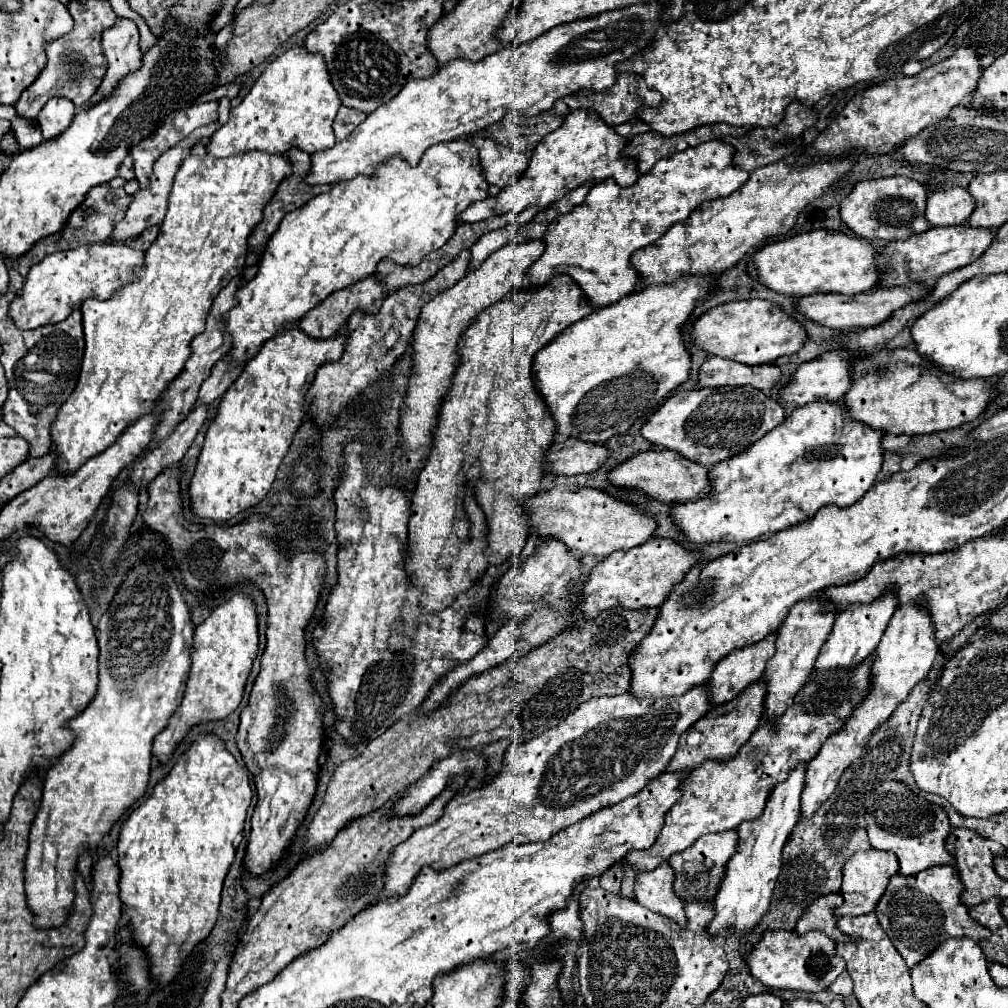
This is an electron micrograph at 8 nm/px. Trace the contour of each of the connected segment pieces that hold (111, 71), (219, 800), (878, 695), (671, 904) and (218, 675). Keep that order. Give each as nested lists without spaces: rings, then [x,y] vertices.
[[[119,17],[113,27],[103,31],[101,45],[103,45],[103,55],[107,59],[107,73],[95,97],[91,97],[93,101],[89,101],[87,105],[99,101],[99,97],[107,97],[107,93],[111,93],[115,81],[119,81],[123,73],[131,73],[131,69],[139,67],[139,57],[143,53],[137,43],[139,43],[139,29],[131,19]]]
[[[199,733],[171,771],[153,787],[149,799],[137,805],[121,825],[117,851],[121,867],[119,897],[125,903],[123,923],[129,921],[133,939],[147,951],[151,975],[157,977],[161,985],[179,973],[185,957],[211,933],[217,921],[221,887],[233,863],[235,849],[243,839],[243,823],[251,797],[253,791],[247,773],[227,751],[225,741],[213,733]]]
[[[903,605],[903,609],[897,609],[881,637],[881,643],[875,649],[875,659],[871,661],[871,689],[863,703],[853,707],[853,713],[847,717],[845,725],[833,733],[819,753],[809,761],[807,773],[805,773],[805,789],[801,793],[801,817],[809,819],[815,815],[815,809],[825,803],[845,769],[863,753],[867,741],[875,733],[887,717],[897,709],[899,703],[905,701],[909,691],[927,677],[935,655],[939,651],[939,645],[935,641],[935,635],[931,633],[931,621],[927,621],[927,613],[923,609],[915,609],[915,605]]]
[[[669,863],[657,865],[653,871],[637,873],[635,877],[635,901],[655,913],[673,919],[679,927],[687,925],[683,903],[671,891],[671,867]]]
[[[235,593],[229,601],[213,609],[213,613],[195,627],[195,649],[191,653],[193,665],[185,689],[185,697],[175,713],[169,717],[169,725],[155,737],[153,755],[161,763],[169,759],[175,745],[185,737],[185,733],[205,721],[223,719],[237,709],[243,697],[251,665],[259,651],[259,617],[251,595]]]

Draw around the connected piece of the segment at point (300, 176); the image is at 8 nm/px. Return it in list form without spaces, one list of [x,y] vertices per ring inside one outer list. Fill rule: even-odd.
[[[293,147],[293,149],[287,151],[287,157],[293,163],[293,173],[291,173],[291,177],[281,181],[275,195],[265,205],[263,219],[259,221],[259,225],[249,235],[249,251],[257,251],[267,243],[267,239],[277,231],[285,213],[305,205],[317,193],[329,191],[333,187],[333,183],[329,183],[329,185],[309,185],[309,183],[305,183],[305,177],[311,169],[311,159],[305,151]]]

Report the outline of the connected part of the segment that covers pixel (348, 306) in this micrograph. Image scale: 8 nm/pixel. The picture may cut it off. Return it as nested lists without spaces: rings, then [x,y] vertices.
[[[369,275],[365,279],[359,279],[357,283],[345,287],[345,289],[339,289],[335,293],[331,293],[325,301],[321,301],[317,307],[313,307],[301,321],[301,329],[311,335],[311,337],[323,337],[327,339],[331,333],[335,333],[335,329],[343,327],[347,323],[347,319],[351,317],[351,313],[355,309],[367,309],[367,313],[377,313],[379,311],[379,305],[383,303],[387,295],[387,289],[383,285],[383,281],[377,277],[377,275]]]

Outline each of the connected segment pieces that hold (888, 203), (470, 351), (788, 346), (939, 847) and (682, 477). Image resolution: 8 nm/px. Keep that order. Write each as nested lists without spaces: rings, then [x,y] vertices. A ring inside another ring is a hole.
[[[883,177],[867,179],[857,183],[851,193],[839,203],[839,213],[843,223],[861,239],[883,239],[883,241],[903,241],[911,235],[919,235],[929,229],[925,221],[925,187],[907,177]]]
[[[561,273],[561,275],[555,275],[551,277],[547,283],[539,285],[537,287],[525,287],[525,289],[519,289],[515,293],[509,293],[507,297],[503,297],[499,303],[493,303],[489,307],[485,307],[473,321],[471,325],[465,329],[465,333],[461,335],[459,339],[459,345],[457,345],[457,355],[459,355],[459,365],[455,369],[455,375],[451,379],[451,387],[447,391],[447,395],[443,397],[441,401],[441,409],[439,409],[439,417],[437,417],[437,429],[433,433],[433,443],[431,443],[431,453],[425,461],[425,467],[421,469],[419,477],[417,477],[417,485],[415,485],[415,493],[413,493],[413,503],[411,503],[411,521],[409,521],[409,549],[411,549],[411,571],[415,573],[415,581],[419,581],[419,585],[423,585],[423,611],[441,611],[447,607],[447,603],[453,603],[455,595],[459,593],[465,593],[473,583],[475,579],[479,579],[491,565],[499,565],[503,563],[505,559],[517,555],[523,547],[525,547],[525,541],[527,541],[527,519],[525,519],[525,511],[521,509],[523,501],[537,493],[541,489],[541,477],[545,475],[543,471],[543,459],[545,459],[545,451],[549,449],[549,445],[553,443],[553,429],[555,429],[555,423],[543,403],[543,399],[537,395],[535,387],[533,387],[533,379],[531,379],[531,363],[533,363],[533,357],[535,353],[545,347],[551,339],[555,339],[561,331],[565,331],[569,325],[573,325],[575,321],[591,315],[595,311],[593,305],[587,303],[587,297],[583,293],[583,289],[579,285],[575,285],[575,281],[571,277],[567,277],[567,273]],[[465,483],[471,483],[473,485],[473,493],[477,497],[477,503],[479,507],[483,509],[485,517],[487,517],[487,527],[489,527],[489,541],[469,541],[467,539],[467,531],[469,531],[469,521],[467,521],[467,513],[463,509],[463,487]]]
[[[763,299],[723,303],[705,311],[691,327],[693,343],[707,355],[731,359],[743,365],[767,365],[777,357],[799,351],[805,343],[805,331],[779,307]],[[773,309],[773,311],[771,311]]]
[[[883,781],[867,799],[867,835],[873,849],[891,851],[899,859],[899,873],[913,875],[935,865],[955,865],[953,855],[945,849],[951,825],[947,813],[913,795],[903,783]]]
[[[649,449],[649,451],[639,451],[631,455],[615,469],[611,469],[611,473],[607,475],[607,481],[613,487],[639,491],[661,503],[683,503],[689,499],[691,501],[701,499],[711,491],[711,485],[707,481],[707,471],[709,471],[707,467],[695,465],[693,461],[687,461],[677,453],[671,453],[669,449]]]

